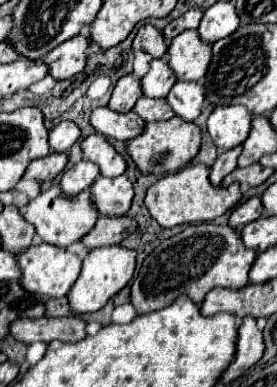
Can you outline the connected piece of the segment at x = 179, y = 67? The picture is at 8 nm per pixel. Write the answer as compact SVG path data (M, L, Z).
M183 31L171 41L167 59L179 81L199 81L211 63L211 43L201 41L199 31Z

